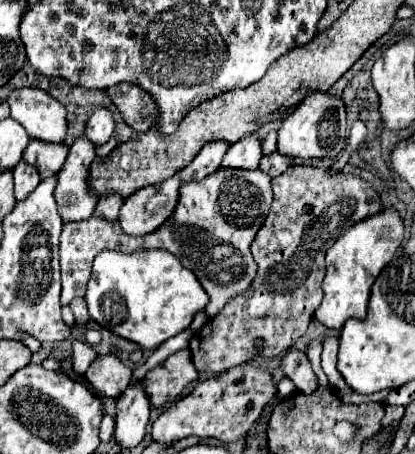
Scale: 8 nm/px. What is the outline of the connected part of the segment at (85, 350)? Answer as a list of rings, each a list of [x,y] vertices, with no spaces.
[[[74,341],[74,353],[72,353],[72,365],[78,373],[86,373],[88,365],[94,361],[96,351],[92,345],[82,343],[82,341]]]

